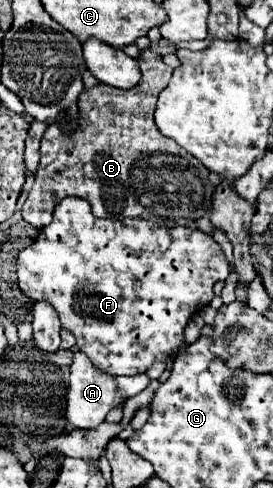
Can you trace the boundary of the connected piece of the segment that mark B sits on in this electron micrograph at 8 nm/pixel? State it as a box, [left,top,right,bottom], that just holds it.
[22,47,214,229]

